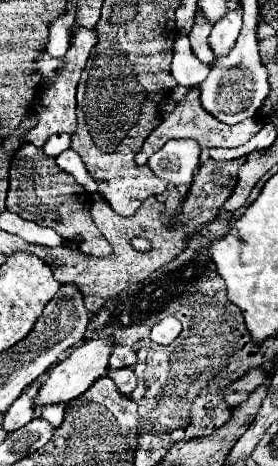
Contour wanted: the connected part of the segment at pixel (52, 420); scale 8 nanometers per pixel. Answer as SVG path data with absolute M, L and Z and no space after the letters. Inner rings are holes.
M59 403L59 405L47 405L47 407L35 411L35 415L47 419L47 423L49 423L51 427L59 427L59 425L61 425L63 413L65 413L65 403Z

